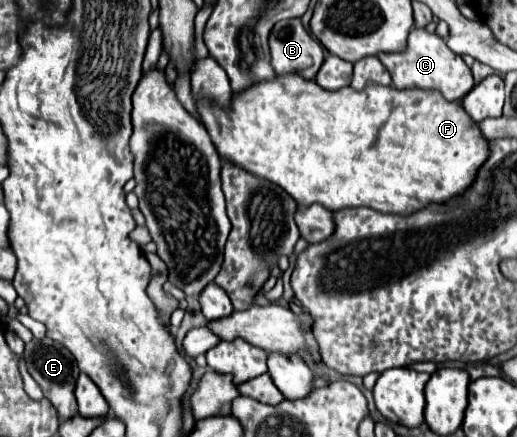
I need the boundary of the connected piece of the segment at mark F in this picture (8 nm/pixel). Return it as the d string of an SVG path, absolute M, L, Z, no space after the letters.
M278 76L276 80L266 80L262 84L254 84L252 88L248 88L242 94L236 94L232 100L232 110L220 110L216 106L206 106L206 104L196 104L202 116L202 122L206 124L206 130L218 150L218 154L226 160L232 160L234 164L240 164L244 170L272 180L274 184L278 184L280 188L284 188L300 206L312 206L312 204L320 204L328 210L344 210L344 208L374 208L378 212L390 212L390 214L400 214L400 216L408 216L418 212L420 208L426 208L428 204L444 204L454 196L460 196L460 192L466 192L470 188L470 184L474 184L472 180L476 178L480 166L488 160L488 140L482 138L480 128L476 126L476 122L472 122L464 108L458 102L448 102L444 100L444 96L440 96L440 92L430 92L430 90L396 90L392 86L366 86L362 92L348 88L342 90L324 90L320 88L314 80L304 80L302 76Z

